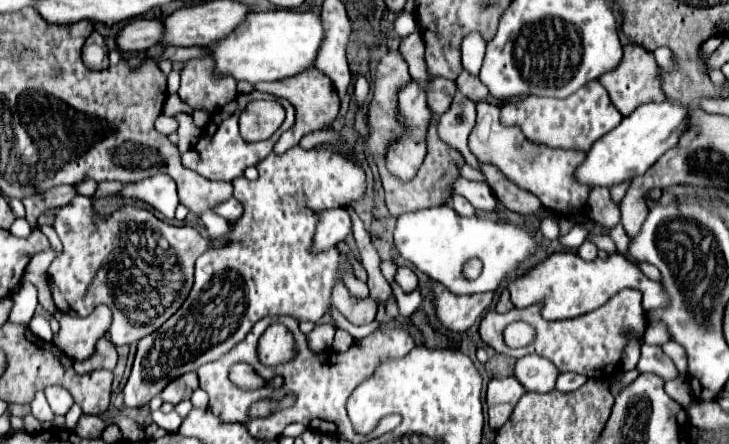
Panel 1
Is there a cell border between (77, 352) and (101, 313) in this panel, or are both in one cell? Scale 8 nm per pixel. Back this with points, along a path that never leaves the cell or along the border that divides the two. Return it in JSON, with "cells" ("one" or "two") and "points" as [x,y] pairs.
{"cells":"one","points":[[85,349]]}

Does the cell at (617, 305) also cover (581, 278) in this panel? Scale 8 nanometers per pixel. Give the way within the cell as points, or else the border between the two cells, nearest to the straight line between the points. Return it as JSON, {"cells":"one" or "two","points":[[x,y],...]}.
{"cells":"two","points":[[546,320],[556,322],[587,314],[605,304],[612,296],[615,296],[624,288],[639,290],[643,296],[642,306],[649,313]]}

